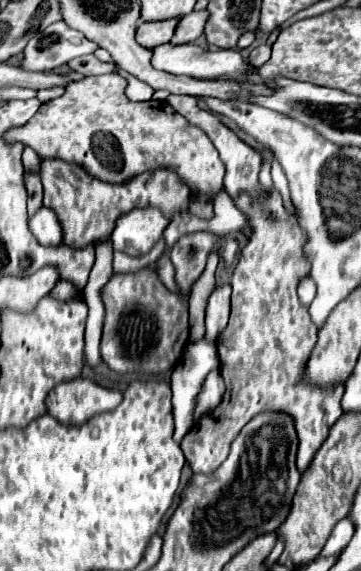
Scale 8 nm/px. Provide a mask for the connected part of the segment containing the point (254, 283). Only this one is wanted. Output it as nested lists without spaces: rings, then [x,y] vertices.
[[[260,192],[260,198],[254,200],[254,204],[250,204],[248,196],[240,196],[234,202],[248,214],[254,234],[242,248],[234,268],[230,282],[230,322],[218,336],[220,372],[226,389],[218,407],[196,422],[180,446],[192,472],[212,472],[226,460],[232,440],[258,412],[290,412],[300,438],[296,466],[304,472],[334,422],[342,416],[338,400],[344,392],[344,386],[334,388],[334,392],[318,392],[318,388],[302,384],[302,368],[316,344],[316,326],[310,320],[308,308],[300,304],[296,294],[300,278],[308,276],[306,260],[302,256],[306,234],[298,228],[296,218],[284,210],[278,192],[272,192],[270,196]]]

